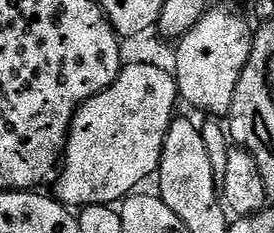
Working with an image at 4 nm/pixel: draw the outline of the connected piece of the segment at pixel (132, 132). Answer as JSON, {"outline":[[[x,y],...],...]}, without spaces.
{"outline":[[[150,62],[123,65],[107,90],[92,96],[74,113],[64,149],[64,161],[56,178],[58,201],[67,208],[118,204],[135,193],[145,178],[153,179],[158,172],[164,136],[168,136],[168,128],[175,120],[174,109],[177,106],[180,106],[178,84],[169,69],[161,70]]]}

